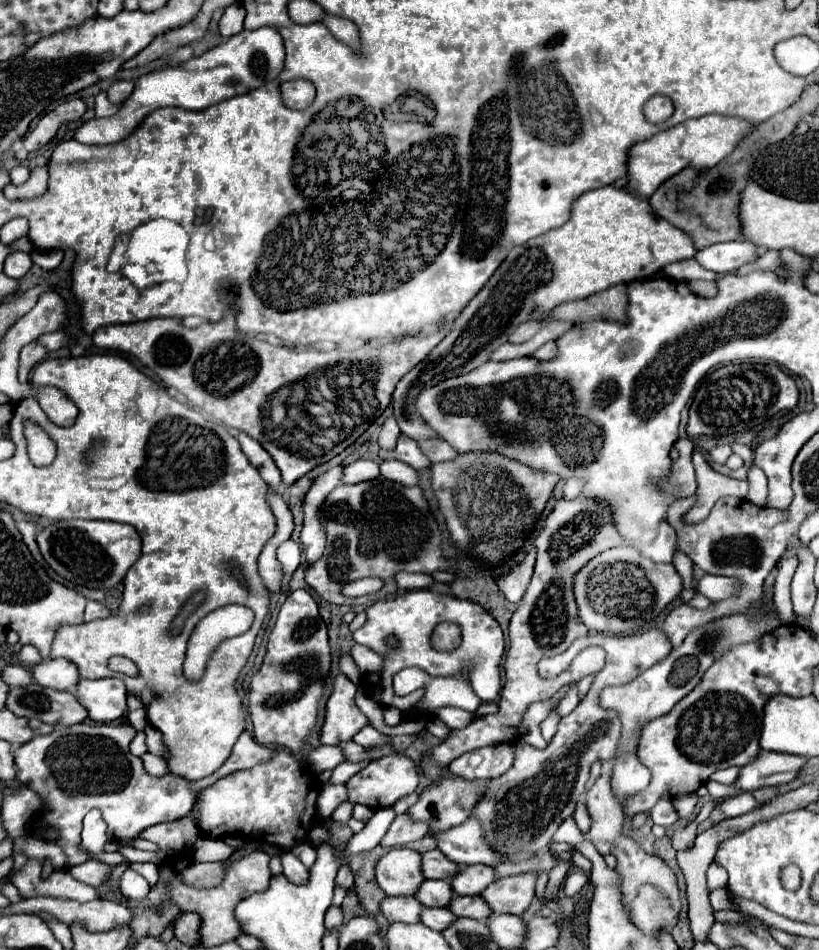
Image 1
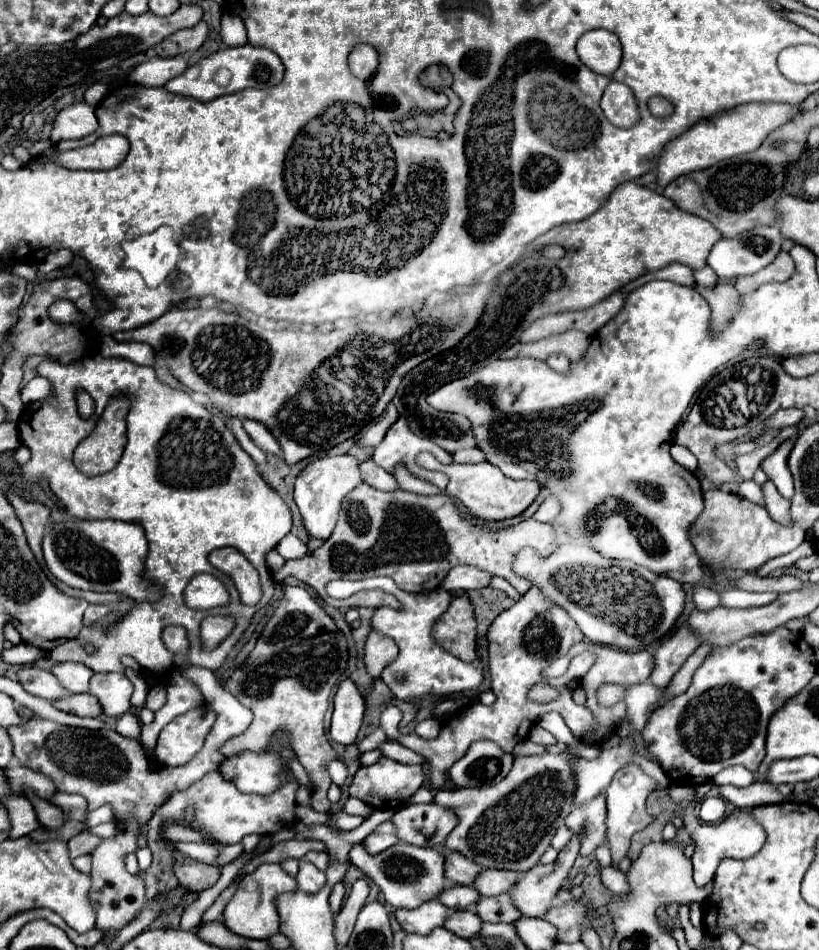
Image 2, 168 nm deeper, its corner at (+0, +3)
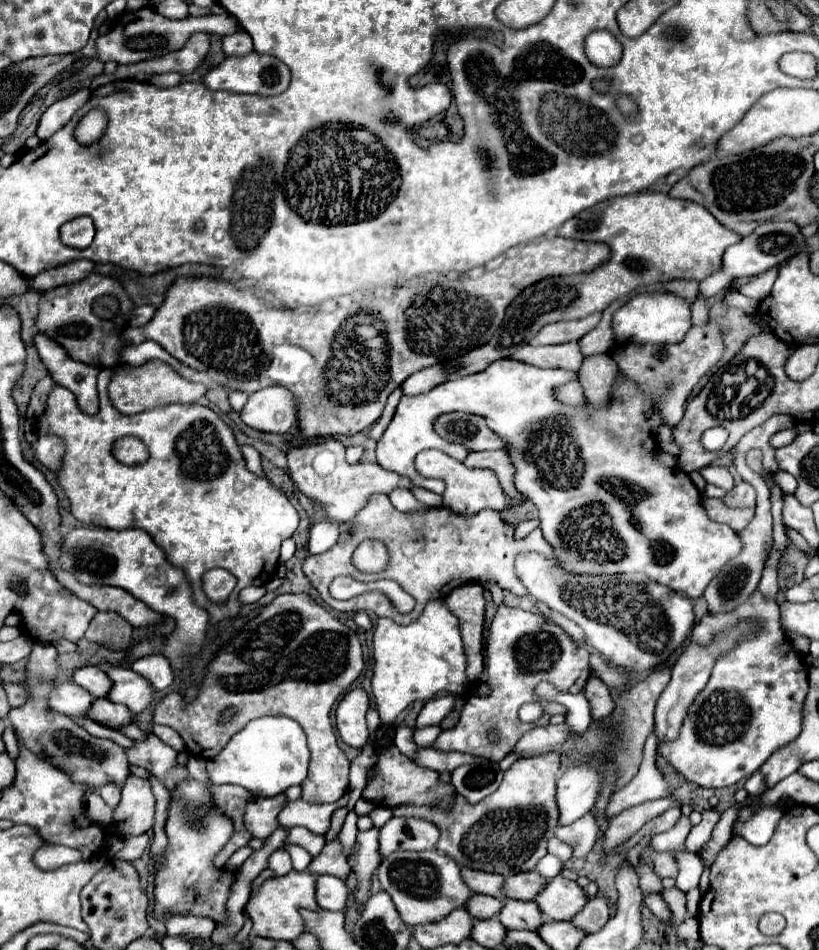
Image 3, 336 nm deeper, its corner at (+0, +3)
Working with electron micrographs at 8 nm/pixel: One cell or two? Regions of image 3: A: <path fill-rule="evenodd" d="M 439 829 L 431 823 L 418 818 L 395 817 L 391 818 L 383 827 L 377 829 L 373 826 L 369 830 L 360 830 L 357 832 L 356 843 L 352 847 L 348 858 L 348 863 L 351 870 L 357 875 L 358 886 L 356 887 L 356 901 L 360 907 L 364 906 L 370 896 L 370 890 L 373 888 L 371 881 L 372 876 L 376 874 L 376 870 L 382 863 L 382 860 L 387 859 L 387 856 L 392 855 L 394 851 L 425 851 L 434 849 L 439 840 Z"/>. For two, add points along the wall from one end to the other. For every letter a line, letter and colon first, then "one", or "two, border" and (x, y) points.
A: two, border (379, 829), (377, 840), (381, 860)

